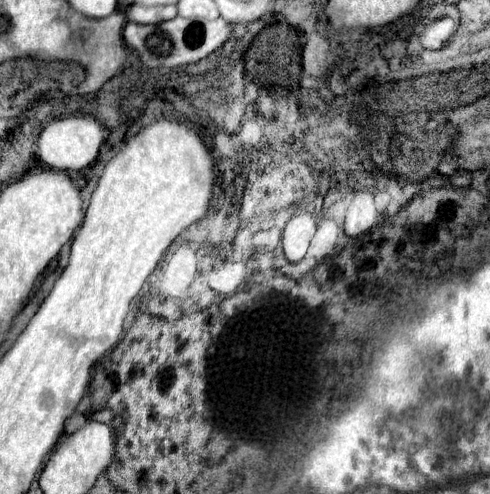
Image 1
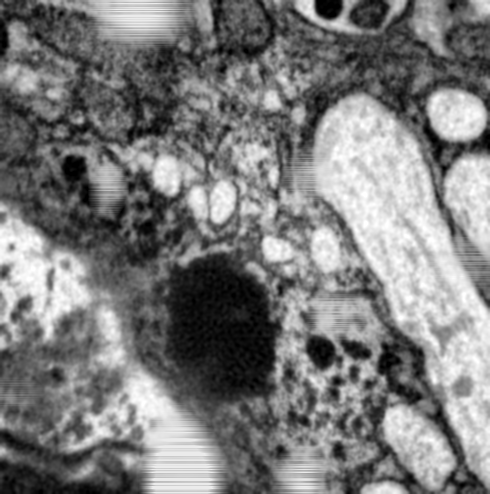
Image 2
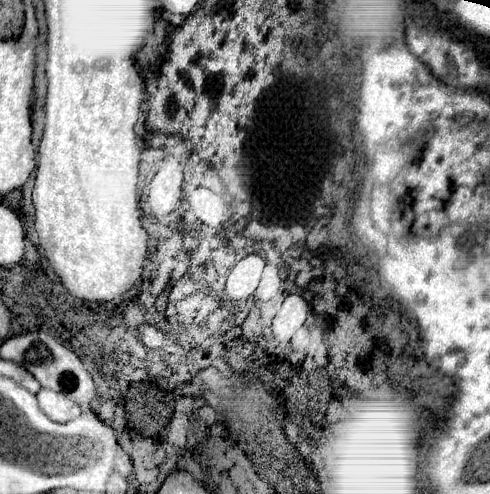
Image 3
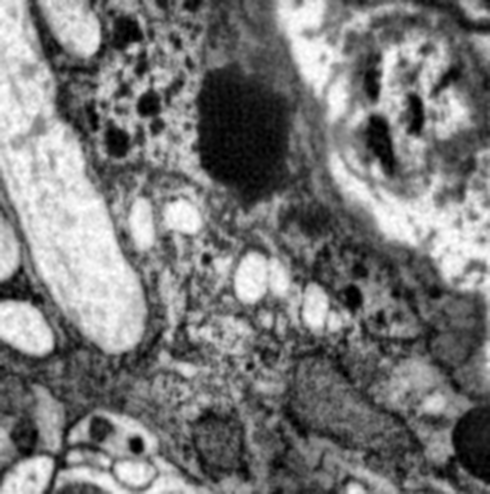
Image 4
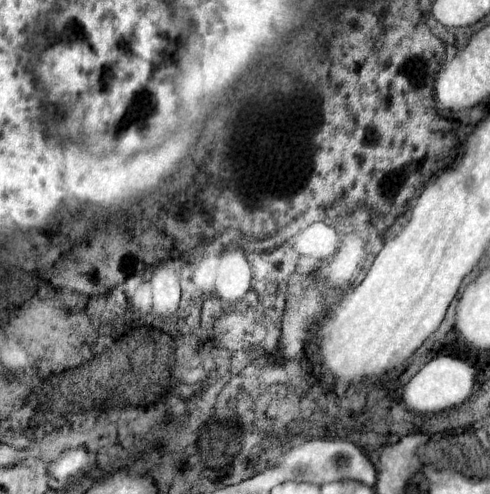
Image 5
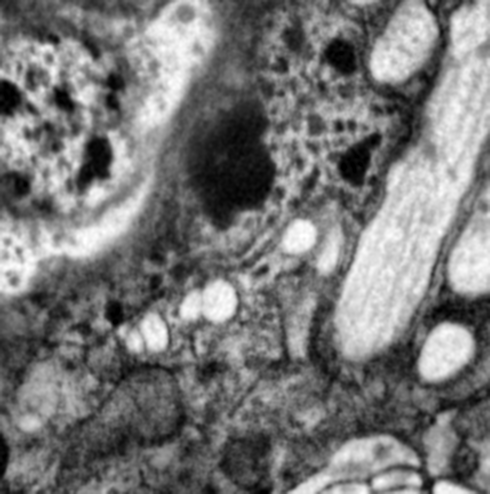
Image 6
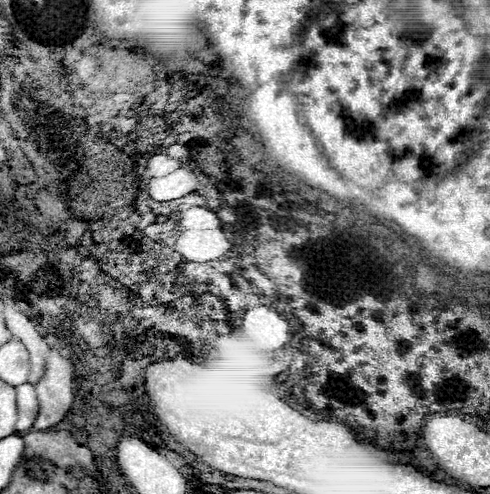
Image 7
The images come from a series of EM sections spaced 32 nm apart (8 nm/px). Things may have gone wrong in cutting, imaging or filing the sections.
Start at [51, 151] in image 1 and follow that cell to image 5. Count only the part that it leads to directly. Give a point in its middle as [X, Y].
[445, 381]

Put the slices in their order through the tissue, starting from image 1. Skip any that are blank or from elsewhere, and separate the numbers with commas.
1, 2, 3, 4, 5, 6, 7

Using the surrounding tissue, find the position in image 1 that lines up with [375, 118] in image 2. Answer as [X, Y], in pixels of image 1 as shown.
[147, 147]

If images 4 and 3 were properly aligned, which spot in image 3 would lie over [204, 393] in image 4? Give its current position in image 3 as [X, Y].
[154, 365]

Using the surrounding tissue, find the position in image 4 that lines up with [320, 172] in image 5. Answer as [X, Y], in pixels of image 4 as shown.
[193, 147]

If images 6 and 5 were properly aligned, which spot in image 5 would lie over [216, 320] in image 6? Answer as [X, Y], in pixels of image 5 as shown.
[227, 297]

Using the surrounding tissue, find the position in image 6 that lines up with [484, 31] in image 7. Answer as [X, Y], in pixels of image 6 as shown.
[0, 29]

